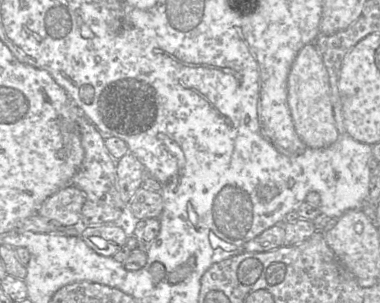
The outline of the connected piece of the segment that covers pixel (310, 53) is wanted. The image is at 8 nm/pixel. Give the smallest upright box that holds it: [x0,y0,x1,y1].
[287,43,339,149]

